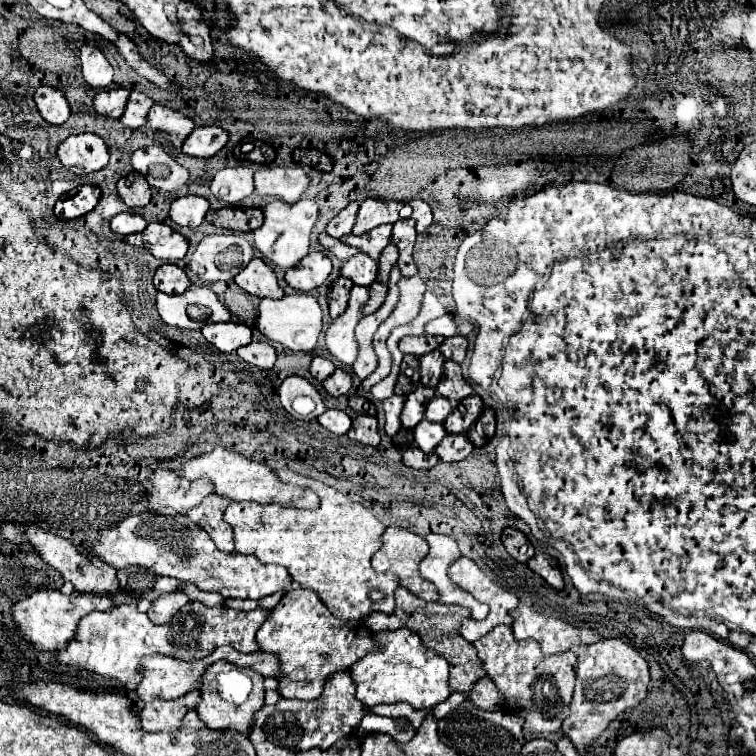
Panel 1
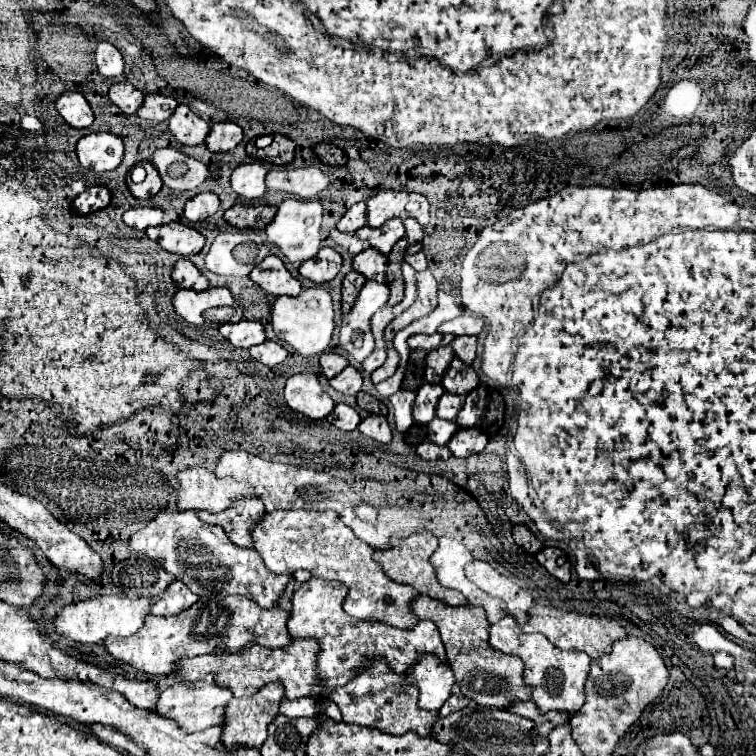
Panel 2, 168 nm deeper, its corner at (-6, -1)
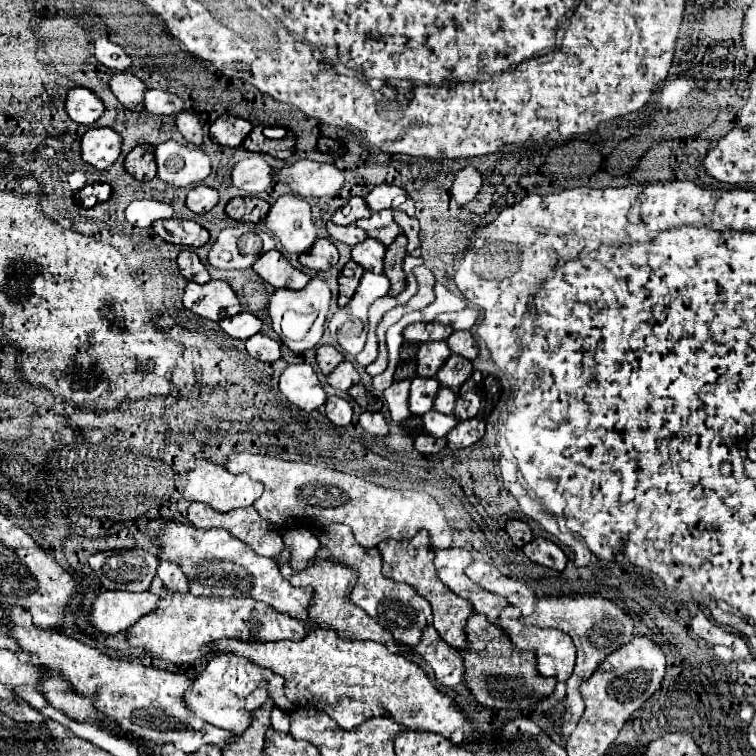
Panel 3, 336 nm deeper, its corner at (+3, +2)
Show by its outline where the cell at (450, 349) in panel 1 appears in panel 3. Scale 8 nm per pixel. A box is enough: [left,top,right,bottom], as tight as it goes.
[446,331,478,361]

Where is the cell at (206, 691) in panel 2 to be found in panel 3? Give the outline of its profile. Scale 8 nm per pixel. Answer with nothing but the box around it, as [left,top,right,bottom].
[184,655,294,733]

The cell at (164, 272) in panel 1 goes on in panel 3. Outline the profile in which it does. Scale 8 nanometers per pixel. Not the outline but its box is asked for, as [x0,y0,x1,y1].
[176,249,210,283]

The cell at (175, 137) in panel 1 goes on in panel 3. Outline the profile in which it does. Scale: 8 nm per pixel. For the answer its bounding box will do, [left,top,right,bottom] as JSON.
[174,111,202,145]

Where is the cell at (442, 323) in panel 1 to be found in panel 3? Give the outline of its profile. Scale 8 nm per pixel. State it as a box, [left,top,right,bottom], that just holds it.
[436,307,478,331]

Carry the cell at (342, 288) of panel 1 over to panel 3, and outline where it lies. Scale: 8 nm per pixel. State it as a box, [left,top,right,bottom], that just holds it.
[338,261,364,307]

